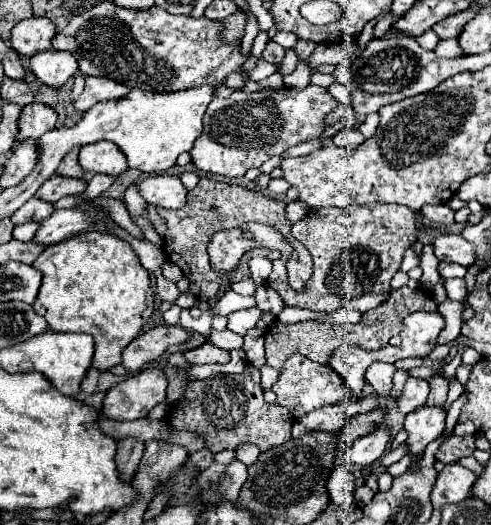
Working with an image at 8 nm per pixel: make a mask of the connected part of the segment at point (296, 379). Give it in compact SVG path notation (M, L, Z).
M294 354L286 360L284 370L280 372L280 378L278 378L278 382L274 384L272 390L276 394L276 402L280 406L288 408L294 418L300 418L300 416L308 414L308 412L312 412L320 406L338 404L348 394L348 386L346 386L346 382L342 382L342 378L338 378L336 370L332 370L330 366L316 364L302 354Z

